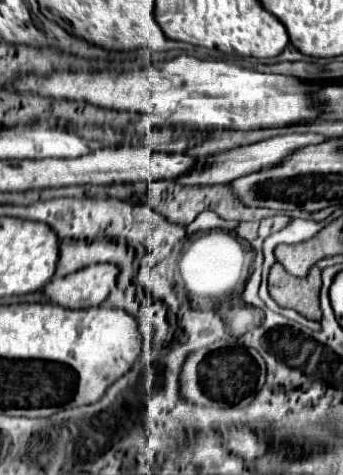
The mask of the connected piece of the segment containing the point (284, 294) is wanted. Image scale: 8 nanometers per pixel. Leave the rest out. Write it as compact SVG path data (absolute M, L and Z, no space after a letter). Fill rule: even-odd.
M273 264L269 270L269 296L283 308L293 308L309 320L321 320L319 308L319 284L321 270L313 266L305 278L297 278L285 272L281 264Z

